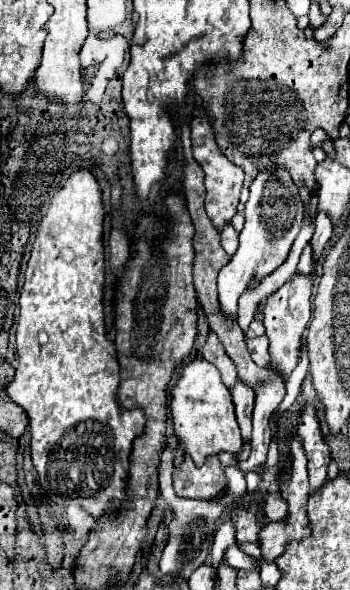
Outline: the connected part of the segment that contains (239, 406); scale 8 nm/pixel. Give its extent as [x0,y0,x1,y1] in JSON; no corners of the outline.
[231,377,255,441]

